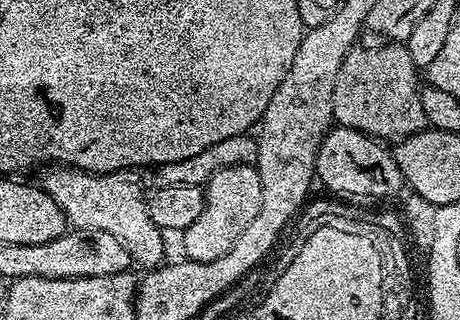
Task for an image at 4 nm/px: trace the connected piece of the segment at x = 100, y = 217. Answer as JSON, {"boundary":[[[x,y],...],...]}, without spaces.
{"boundary":[[[54,165],[47,168],[40,181],[41,190],[59,205],[69,224],[75,230],[104,231],[115,237],[124,249],[128,251],[130,258],[136,265],[144,266],[145,270],[155,270],[165,262],[164,232],[154,225],[150,219],[146,191],[143,191],[139,175],[135,170],[111,171],[110,174],[94,174],[88,171],[78,170],[67,165]]]}

